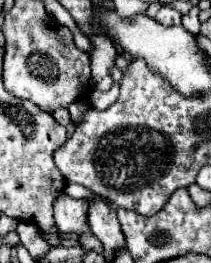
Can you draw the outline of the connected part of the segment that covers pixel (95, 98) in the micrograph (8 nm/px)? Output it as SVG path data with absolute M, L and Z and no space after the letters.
M114 83L110 90L106 92L101 92L98 90L93 91L89 98L90 106L98 110L105 110L111 104L114 104L118 99L120 85Z

